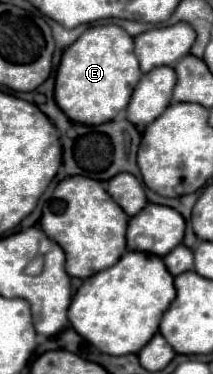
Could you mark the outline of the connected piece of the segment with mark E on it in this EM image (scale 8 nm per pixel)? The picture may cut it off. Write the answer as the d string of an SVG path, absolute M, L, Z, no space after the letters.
M117 25L89 27L63 51L55 81L55 101L71 121L103 125L127 107L139 79L141 69L133 53L133 37Z

